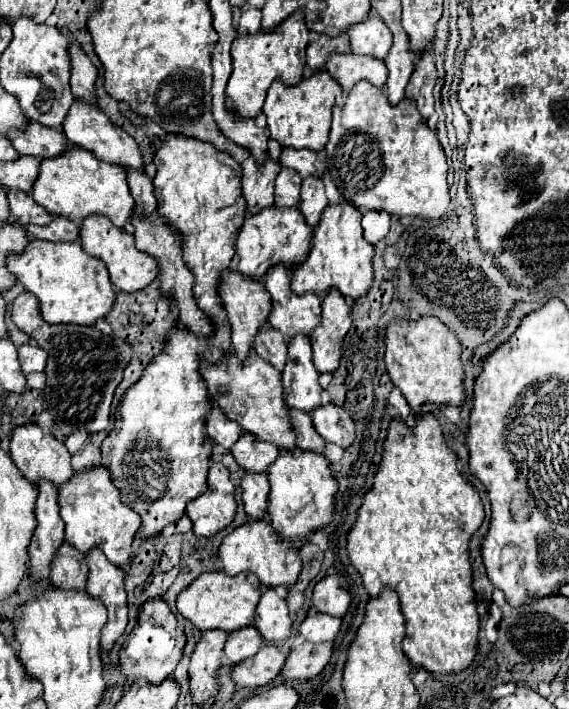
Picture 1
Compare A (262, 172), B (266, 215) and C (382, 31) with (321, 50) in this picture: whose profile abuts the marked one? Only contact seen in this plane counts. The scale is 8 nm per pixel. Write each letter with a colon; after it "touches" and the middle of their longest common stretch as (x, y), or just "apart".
A: apart
B: apart
C: touches (349, 40)

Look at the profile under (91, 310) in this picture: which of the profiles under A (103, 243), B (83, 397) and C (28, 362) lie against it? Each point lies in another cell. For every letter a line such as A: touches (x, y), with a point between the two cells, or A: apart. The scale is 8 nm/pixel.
A: touches (102, 261)
B: touches (53, 323)
C: apart

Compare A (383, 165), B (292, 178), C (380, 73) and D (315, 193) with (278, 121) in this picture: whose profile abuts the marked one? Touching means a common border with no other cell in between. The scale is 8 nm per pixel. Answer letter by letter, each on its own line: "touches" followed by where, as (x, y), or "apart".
A: touches (331, 119)
B: apart
C: touches (335, 79)
D: apart

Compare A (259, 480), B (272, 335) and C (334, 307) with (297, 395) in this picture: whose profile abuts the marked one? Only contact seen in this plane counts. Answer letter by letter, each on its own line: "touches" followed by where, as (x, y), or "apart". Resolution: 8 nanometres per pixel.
A: apart
B: touches (286, 355)
C: touches (311, 356)

